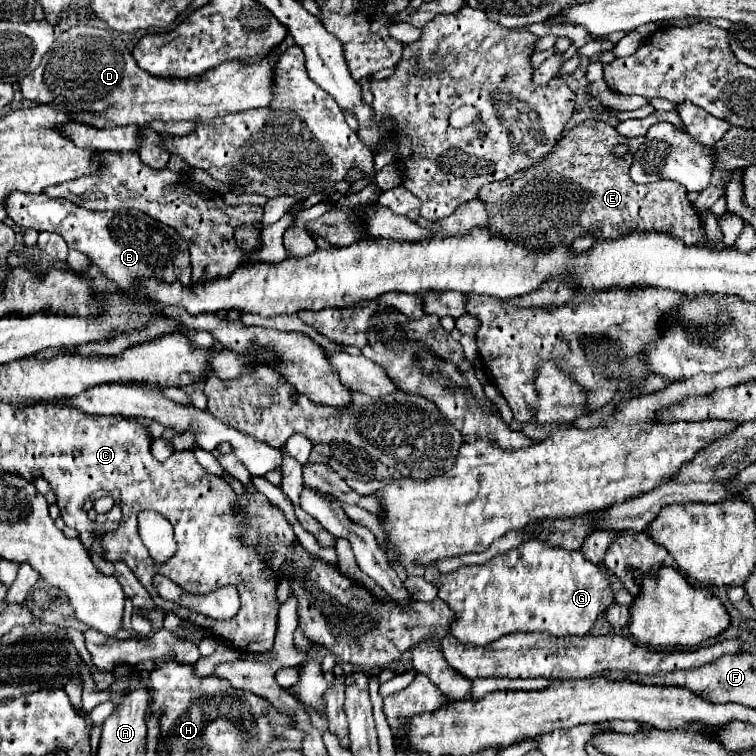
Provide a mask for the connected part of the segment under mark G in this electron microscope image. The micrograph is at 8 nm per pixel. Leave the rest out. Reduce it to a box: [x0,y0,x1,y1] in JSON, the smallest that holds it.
[434,540,614,646]

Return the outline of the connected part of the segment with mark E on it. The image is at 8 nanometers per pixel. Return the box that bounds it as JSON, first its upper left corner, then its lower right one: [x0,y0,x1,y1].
[480,120,708,248]

